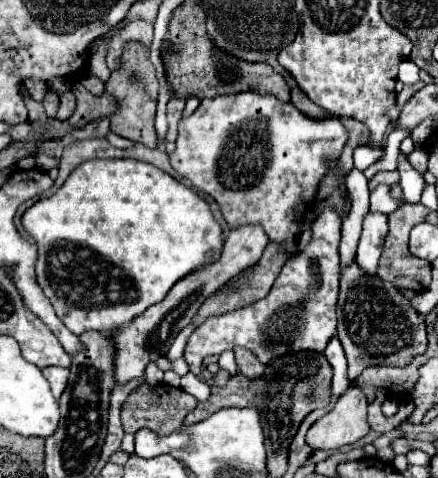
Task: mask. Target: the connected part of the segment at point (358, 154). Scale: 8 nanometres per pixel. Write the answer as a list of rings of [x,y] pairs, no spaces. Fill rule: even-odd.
[[[357,147],[355,153],[353,153],[353,159],[355,159],[355,167],[365,171],[371,163],[375,163],[379,157],[383,157],[383,149],[369,149],[369,147]]]

